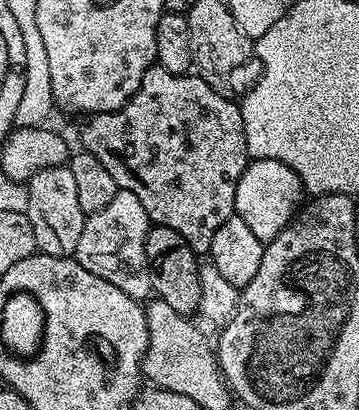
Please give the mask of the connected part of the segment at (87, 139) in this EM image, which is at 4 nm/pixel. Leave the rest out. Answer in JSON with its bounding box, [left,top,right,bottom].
[80,66,251,254]

